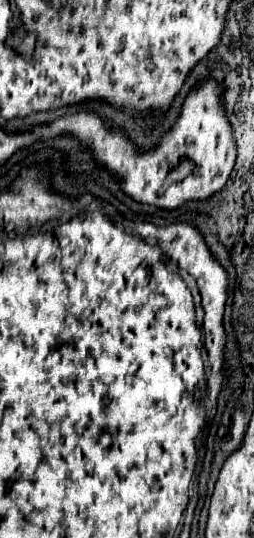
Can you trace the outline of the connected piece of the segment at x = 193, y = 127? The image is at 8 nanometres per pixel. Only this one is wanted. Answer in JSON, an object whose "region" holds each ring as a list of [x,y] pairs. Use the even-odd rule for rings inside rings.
{"region":[[[206,81],[198,89],[194,89],[182,107],[182,117],[178,119],[174,129],[162,137],[160,147],[156,147],[156,151],[148,151],[142,155],[136,155],[134,147],[120,131],[106,129],[104,121],[94,111],[66,115],[58,119],[58,123],[52,123],[48,129],[38,129],[38,139],[52,139],[60,135],[76,137],[84,149],[92,151],[94,163],[104,167],[112,175],[112,179],[118,181],[120,189],[134,201],[156,205],[160,209],[176,209],[186,201],[210,199],[224,187],[234,167],[234,133],[226,117],[226,111],[220,103],[220,93],[222,91],[216,81]],[[184,159],[188,159],[194,165],[190,175],[180,179],[170,177],[170,173]]]}

